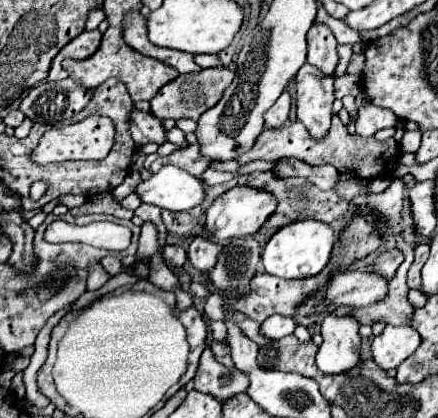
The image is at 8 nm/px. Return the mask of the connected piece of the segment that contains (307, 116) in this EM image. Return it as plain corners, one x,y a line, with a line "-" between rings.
305,63
295,77
297,83
297,119
315,139
321,139
331,125
331,105
335,101
333,75
325,75
319,67

